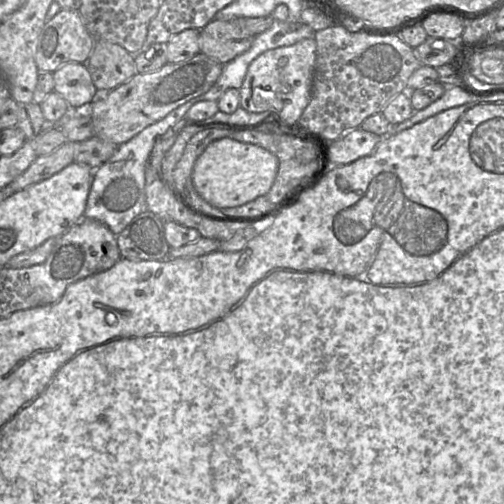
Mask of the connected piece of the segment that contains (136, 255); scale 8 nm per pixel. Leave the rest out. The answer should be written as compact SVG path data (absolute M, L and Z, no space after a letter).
M150 211L136 216L117 236L122 258L153 260L169 257L170 246L164 232L164 220Z

